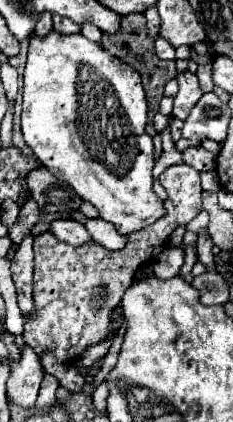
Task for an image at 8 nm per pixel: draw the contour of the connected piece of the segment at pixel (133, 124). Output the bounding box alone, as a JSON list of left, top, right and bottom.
[22,31,164,235]

